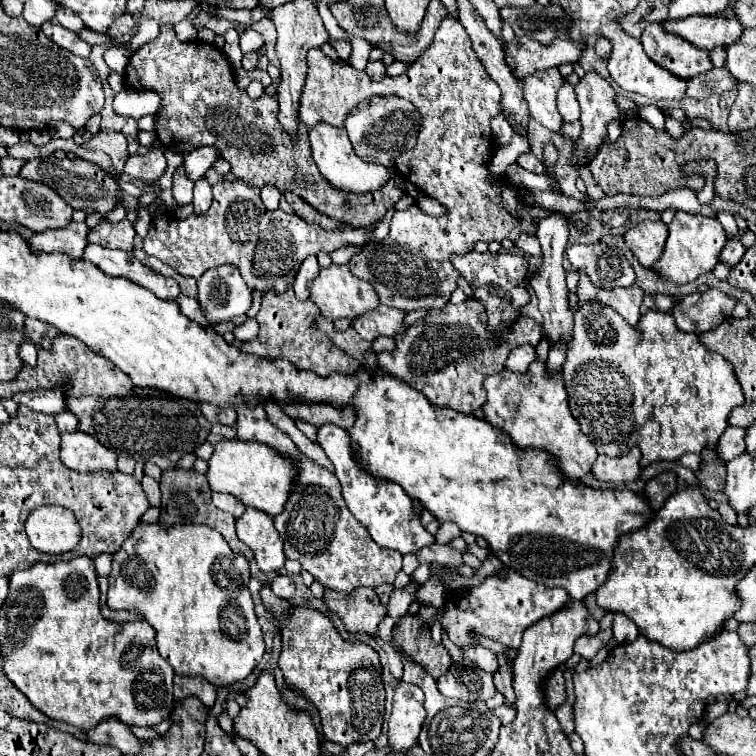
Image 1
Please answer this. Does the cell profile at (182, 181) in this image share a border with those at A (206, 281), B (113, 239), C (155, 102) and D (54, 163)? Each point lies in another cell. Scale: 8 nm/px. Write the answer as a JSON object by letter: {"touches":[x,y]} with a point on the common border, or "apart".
{"A":"apart","B":"apart","C":"apart","D":"apart"}

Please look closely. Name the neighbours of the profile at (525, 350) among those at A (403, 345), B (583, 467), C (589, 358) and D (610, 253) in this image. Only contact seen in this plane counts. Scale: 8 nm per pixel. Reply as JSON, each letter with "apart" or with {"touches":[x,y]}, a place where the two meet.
{"A":{"touches":[516,347]},"B":{"touches":[518,371]},"C":"apart","D":"apart"}

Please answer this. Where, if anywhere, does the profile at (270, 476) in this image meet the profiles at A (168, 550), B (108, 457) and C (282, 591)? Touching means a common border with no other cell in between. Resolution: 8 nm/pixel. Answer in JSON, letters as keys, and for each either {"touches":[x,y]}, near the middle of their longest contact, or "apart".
{"A":"apart","B":"apart","C":"apart"}

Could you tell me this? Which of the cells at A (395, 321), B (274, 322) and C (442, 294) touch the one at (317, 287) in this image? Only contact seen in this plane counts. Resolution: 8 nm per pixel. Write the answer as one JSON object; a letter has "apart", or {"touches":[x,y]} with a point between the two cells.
{"A":{"touches":[365,312]},"B":{"touches":[316,306]},"C":{"touches":[365,281]}}

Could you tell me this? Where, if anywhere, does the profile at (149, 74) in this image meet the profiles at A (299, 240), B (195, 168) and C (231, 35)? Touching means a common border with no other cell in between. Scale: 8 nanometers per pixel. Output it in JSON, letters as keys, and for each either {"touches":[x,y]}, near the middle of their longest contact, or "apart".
{"A":{"touches":[357,226]},"B":{"touches":[205,145]},"C":{"touches":[227,59]}}

